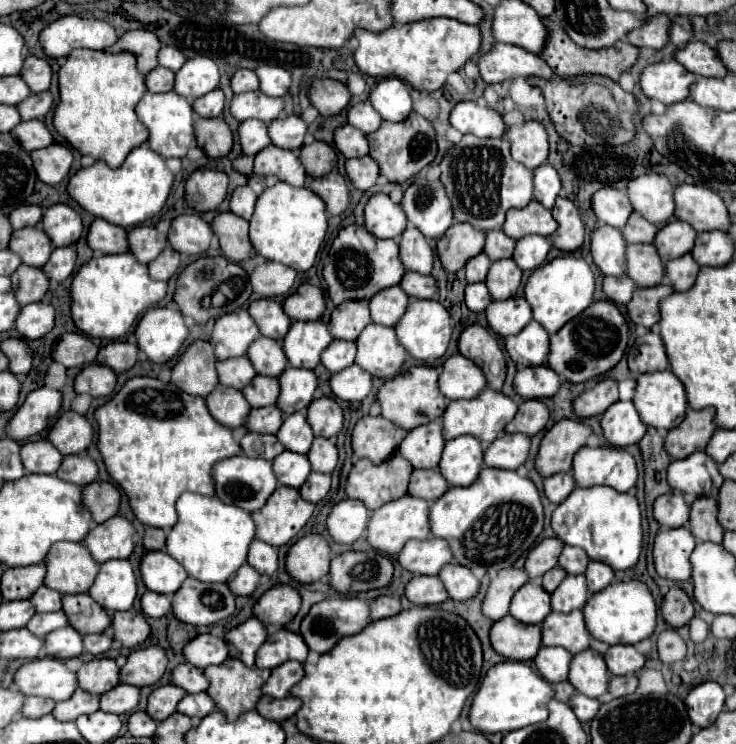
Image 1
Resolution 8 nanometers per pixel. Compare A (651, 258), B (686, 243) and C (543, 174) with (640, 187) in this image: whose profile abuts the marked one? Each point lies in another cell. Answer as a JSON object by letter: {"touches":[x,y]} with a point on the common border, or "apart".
{"A":"apart","B":{"touches":[667,221]},"C":"apart"}

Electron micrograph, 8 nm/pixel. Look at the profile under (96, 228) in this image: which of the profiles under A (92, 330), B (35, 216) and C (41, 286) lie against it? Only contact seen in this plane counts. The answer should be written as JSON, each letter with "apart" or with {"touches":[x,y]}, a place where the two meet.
{"A":{"touches":[112,253]},"B":"apart","C":"apart"}

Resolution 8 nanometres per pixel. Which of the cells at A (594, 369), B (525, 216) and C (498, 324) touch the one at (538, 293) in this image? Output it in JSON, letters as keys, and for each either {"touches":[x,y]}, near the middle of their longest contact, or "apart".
{"A":{"touches":[571,319]},"B":"apart","C":{"touches":[530,306]}}

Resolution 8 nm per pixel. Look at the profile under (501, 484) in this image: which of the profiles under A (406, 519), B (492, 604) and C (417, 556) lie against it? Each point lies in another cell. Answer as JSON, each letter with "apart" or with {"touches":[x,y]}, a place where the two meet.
{"A":{"touches":[429,519]},"B":{"touches":[501,569]},"C":{"touches":[448,543]}}

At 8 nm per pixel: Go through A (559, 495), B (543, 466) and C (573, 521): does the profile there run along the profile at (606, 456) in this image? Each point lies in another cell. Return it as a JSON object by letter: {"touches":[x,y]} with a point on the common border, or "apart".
{"A":{"touches":[574,478]},"B":{"touches":[574,457]},"C":{"touches":[604,485]}}

